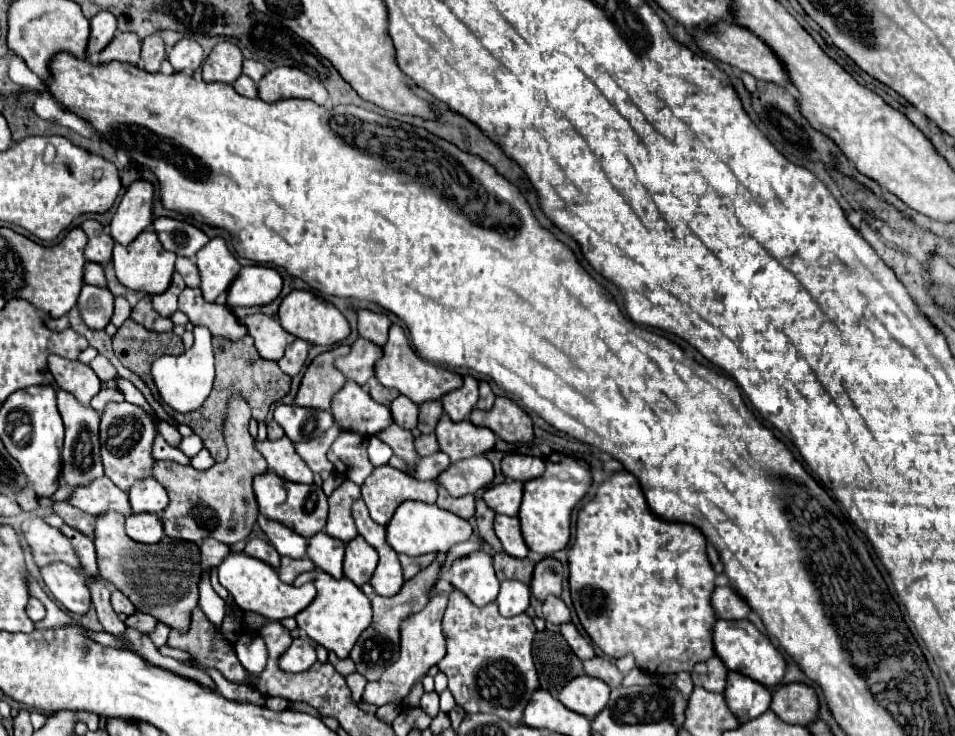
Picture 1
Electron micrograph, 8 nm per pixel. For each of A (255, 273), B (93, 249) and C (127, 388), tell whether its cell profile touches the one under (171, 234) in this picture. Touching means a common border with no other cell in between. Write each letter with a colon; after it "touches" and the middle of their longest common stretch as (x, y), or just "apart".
A: apart
B: apart
C: apart

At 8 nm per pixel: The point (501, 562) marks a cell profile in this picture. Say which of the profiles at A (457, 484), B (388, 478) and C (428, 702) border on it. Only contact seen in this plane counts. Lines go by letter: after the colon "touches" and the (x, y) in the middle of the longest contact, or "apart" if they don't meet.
A: apart
B: apart
C: apart

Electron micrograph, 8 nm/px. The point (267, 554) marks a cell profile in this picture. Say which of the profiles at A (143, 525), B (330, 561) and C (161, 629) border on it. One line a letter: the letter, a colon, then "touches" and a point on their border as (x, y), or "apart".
A: apart
B: apart
C: apart

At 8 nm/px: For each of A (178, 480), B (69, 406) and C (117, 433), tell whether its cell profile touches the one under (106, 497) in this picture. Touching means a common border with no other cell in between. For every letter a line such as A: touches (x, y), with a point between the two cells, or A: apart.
A: apart
B: touches (88, 483)
C: touches (114, 483)

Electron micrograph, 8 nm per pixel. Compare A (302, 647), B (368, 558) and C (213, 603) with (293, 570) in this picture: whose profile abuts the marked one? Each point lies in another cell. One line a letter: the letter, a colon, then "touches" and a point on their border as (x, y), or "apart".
A: apart
B: apart
C: apart

